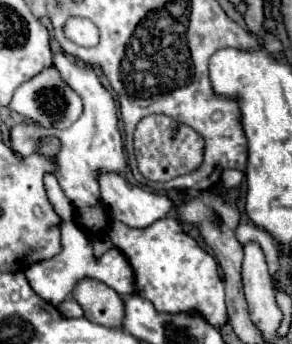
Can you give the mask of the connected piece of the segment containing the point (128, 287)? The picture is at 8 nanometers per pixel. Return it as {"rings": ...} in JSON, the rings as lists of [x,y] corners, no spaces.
{"rings":[[[75,220],[63,224],[61,244],[63,244],[63,250],[55,258],[43,260],[43,262],[35,262],[33,266],[29,266],[25,270],[25,276],[27,276],[27,280],[31,284],[31,288],[43,300],[51,302],[53,306],[59,306],[69,294],[73,294],[77,282],[85,280],[85,278],[95,278],[95,280],[111,286],[113,290],[117,290],[121,296],[131,294],[135,290],[133,268],[127,262],[125,254],[121,254],[121,250],[117,250],[117,248],[111,248],[101,258],[95,258],[95,254],[93,254],[93,238],[81,226],[77,226]]]}

